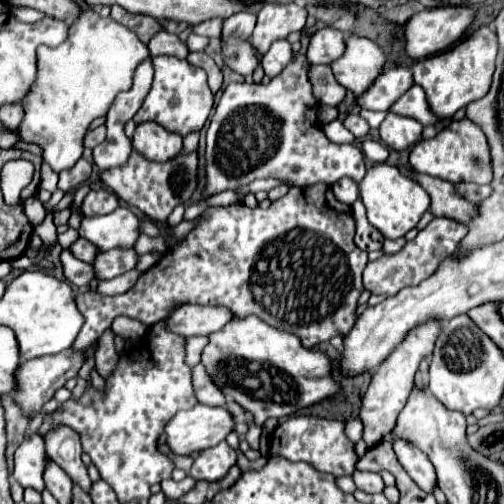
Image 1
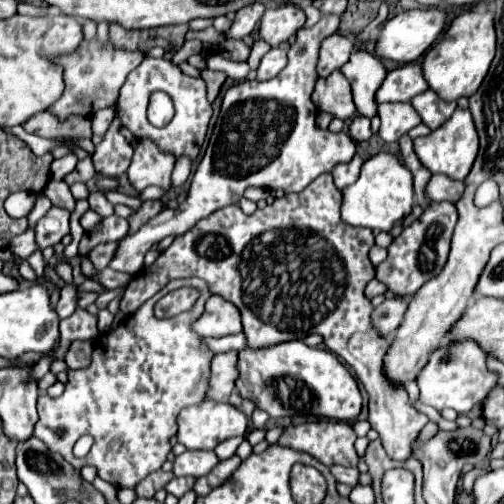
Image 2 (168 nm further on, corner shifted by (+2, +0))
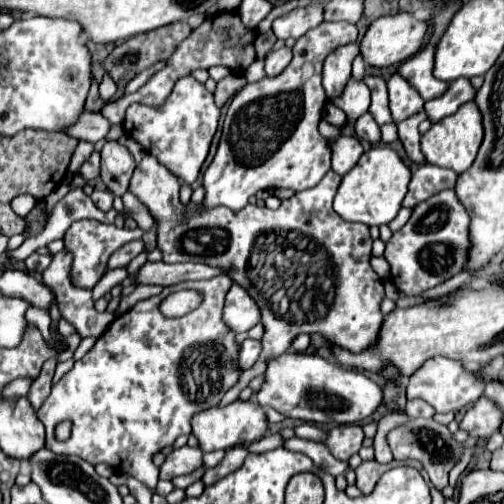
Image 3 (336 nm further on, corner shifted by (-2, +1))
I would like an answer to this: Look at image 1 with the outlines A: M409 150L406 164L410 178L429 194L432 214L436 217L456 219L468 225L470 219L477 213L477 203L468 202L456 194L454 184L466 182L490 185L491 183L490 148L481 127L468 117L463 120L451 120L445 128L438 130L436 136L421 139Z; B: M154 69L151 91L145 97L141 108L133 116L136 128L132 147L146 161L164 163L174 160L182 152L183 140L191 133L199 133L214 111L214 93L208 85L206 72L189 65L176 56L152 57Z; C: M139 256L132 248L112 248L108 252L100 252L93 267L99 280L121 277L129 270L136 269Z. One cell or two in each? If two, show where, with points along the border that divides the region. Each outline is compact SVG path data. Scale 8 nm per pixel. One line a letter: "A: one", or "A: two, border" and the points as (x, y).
A: two, border (407, 165), (409, 164), (416, 171), (443, 178), (453, 184)
B: two, border (136, 124), (142, 121), (153, 121), (170, 132), (179, 134), (183, 139)
C: one

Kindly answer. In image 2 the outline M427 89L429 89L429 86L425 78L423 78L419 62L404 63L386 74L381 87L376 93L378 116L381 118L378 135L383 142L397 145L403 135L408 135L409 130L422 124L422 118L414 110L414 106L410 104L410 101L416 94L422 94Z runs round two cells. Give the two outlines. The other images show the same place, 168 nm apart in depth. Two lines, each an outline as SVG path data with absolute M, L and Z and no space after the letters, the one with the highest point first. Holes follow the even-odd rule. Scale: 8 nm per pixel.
M404 63L386 74L376 93L376 103L410 102L416 94L427 89L429 86L423 78L420 63Z
M410 102L383 103L378 105L378 116L381 118L378 135L383 142L397 145L403 135L422 124L414 106Z

